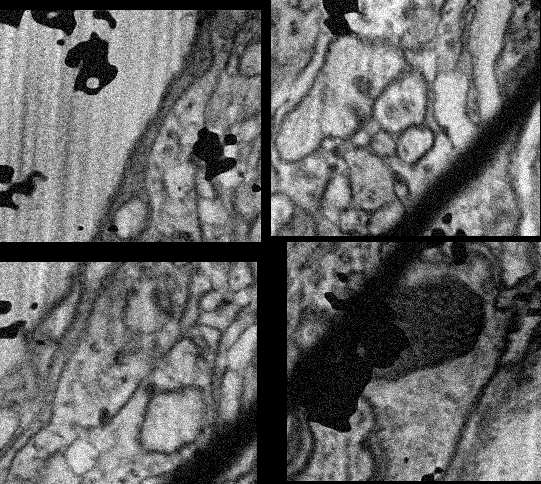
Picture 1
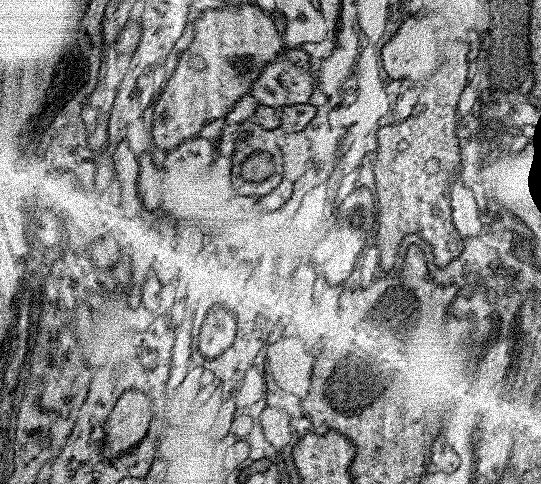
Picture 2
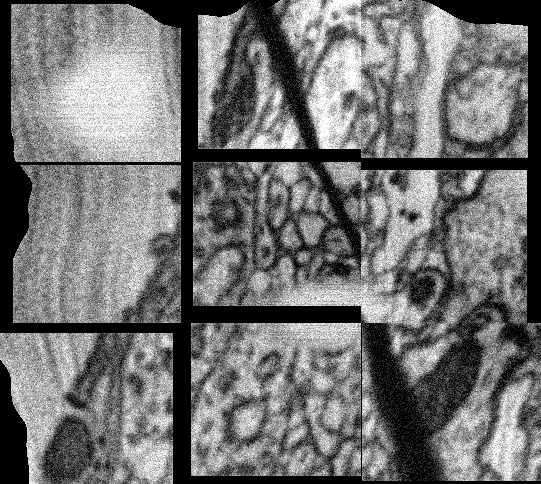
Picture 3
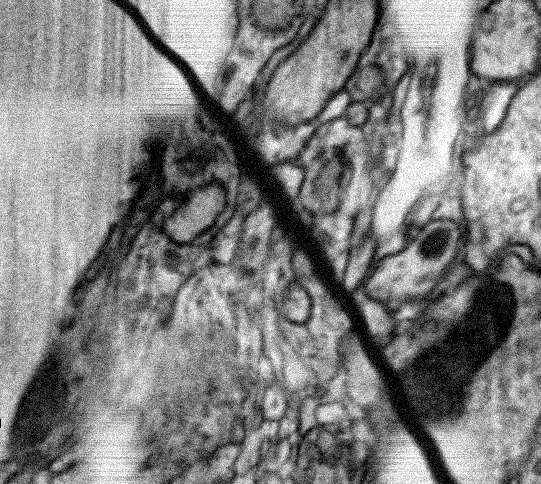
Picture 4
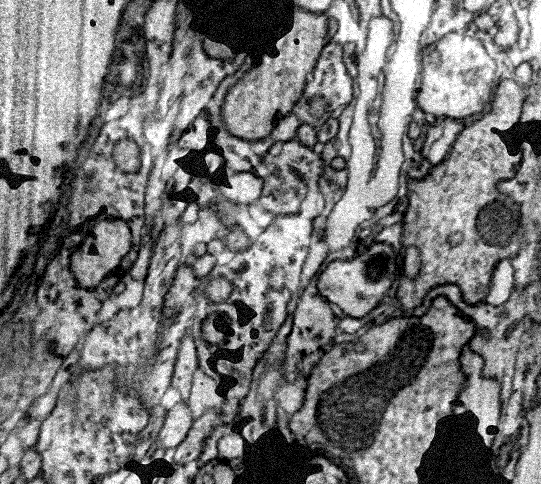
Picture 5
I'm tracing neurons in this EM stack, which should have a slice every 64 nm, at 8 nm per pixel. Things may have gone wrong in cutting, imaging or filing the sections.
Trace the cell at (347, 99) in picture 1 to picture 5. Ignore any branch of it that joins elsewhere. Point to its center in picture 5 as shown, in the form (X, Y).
(266, 95)

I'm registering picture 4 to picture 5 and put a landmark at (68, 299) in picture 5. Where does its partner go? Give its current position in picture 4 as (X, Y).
(160, 256)

